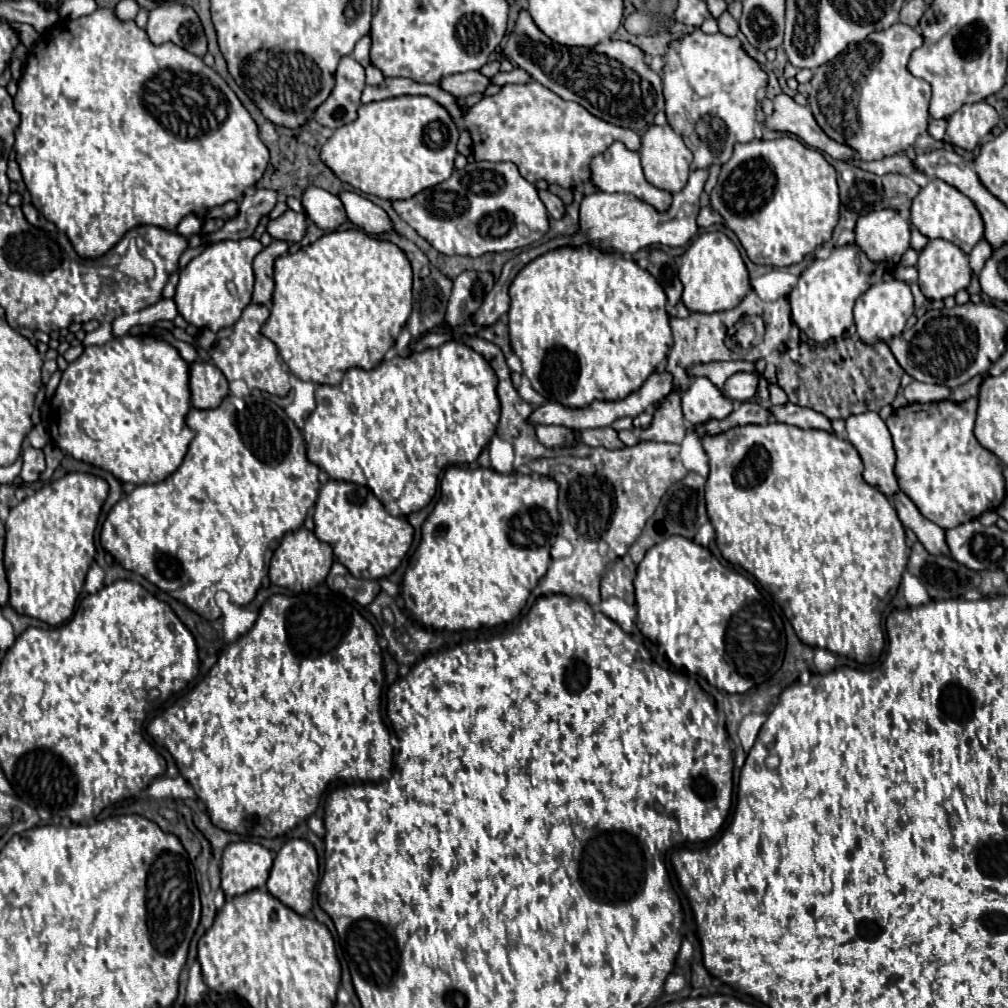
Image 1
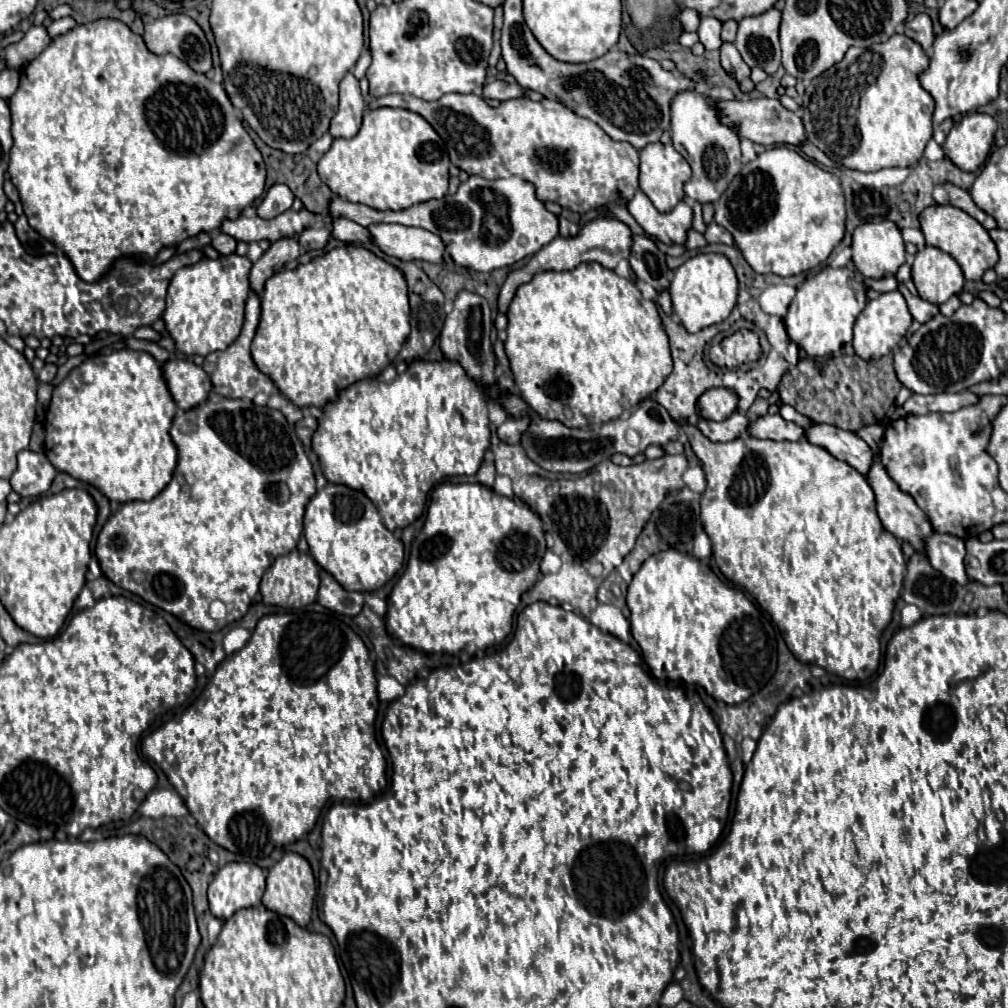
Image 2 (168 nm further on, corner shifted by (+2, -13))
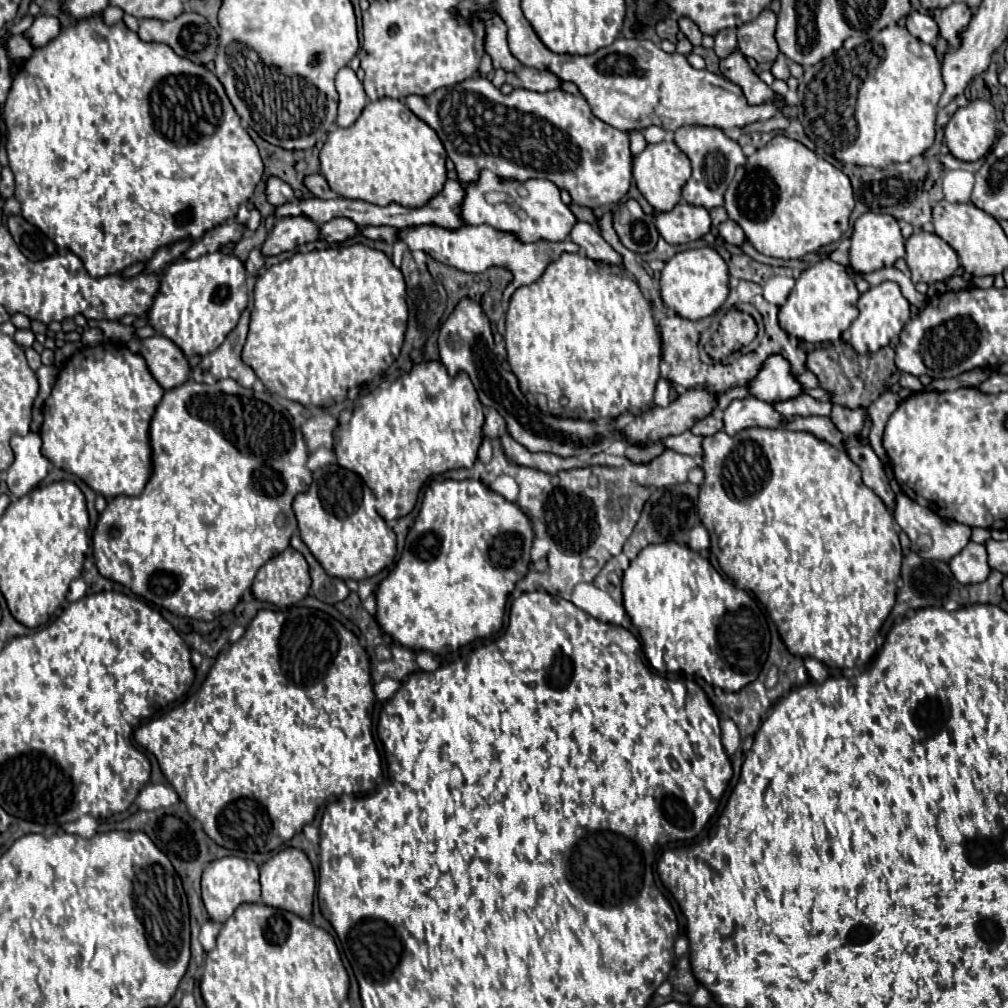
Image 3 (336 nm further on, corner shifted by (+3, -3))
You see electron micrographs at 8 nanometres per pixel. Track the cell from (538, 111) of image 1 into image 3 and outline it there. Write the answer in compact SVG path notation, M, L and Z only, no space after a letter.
M476 75L462 83L442 87L428 97L410 95L404 99L412 113L430 125L440 137L448 157L456 165L458 181L466 187L478 181L478 173L482 169L490 169L498 175L500 181L528 181L528 179L548 179L560 189L566 189L572 195L576 205L598 207L598 205L614 205L628 193L632 181L632 155L628 133L598 121L594 113L590 113L590 105L582 95L570 95L562 89L556 91L528 91L514 89L510 95L500 93L486 77Z

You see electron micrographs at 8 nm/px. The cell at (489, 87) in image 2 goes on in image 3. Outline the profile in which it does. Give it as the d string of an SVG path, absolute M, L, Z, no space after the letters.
M522 67L516 75L522 79L524 87L530 91L552 91L562 85L562 81L558 81L558 77L554 77L554 73L546 73L546 69Z

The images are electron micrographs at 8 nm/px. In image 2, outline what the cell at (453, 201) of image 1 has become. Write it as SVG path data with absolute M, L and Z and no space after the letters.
M473 175L459 185L455 195L431 199L405 211L377 211L373 207L351 203L341 197L329 205L329 211L331 215L347 217L363 227L373 223L399 223L431 231L443 239L447 257L453 263L473 271L493 271L499 267L515 265L531 257L559 235L557 217L549 213L535 197L533 185L519 177L489 181Z

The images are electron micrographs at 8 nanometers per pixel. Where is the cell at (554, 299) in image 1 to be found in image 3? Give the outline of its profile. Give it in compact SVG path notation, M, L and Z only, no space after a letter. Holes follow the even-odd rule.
M562 253L562 257L554 263L548 265L548 269L542 273L542 277L538 281L534 281L532 285L524 285L520 289L514 291L514 295L510 297L510 305L506 311L506 331L504 331L504 343L506 343L506 351L508 351L508 363L512 367L512 373L518 379L518 385L522 389L522 393L526 395L528 401L534 401L536 397L544 397L546 403L540 403L540 409L552 415L560 415L560 417L578 417L584 421L592 421L598 417L610 417L616 419L620 415L626 413L644 413L654 399L654 385L660 377L660 333L658 327L652 321L652 311L650 311L650 303L644 299L638 283L632 279L632 275L616 265L604 265L600 267L598 263L594 263L592 259L588 259L582 253ZM560 397L566 397L568 403L562 407L560 405Z

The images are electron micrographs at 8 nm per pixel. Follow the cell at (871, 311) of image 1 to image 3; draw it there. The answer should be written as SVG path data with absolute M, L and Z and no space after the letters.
M884 281L884 283L876 285L876 287L868 289L866 293L862 293L860 299L858 299L858 309L860 309L860 315L850 325L850 333L852 333L850 343L856 349L856 353L878 351L878 349L886 347L890 343L890 339L894 339L894 337L900 335L902 327L910 319L910 305L902 297L900 287L894 281Z

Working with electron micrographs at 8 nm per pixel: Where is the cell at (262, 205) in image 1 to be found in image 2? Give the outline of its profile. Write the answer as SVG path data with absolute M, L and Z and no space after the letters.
M273 185L267 191L263 203L259 207L255 207L255 213L261 219L273 219L273 217L281 215L283 211L291 209L291 205L293 205L293 193L289 191L289 187L287 185Z

